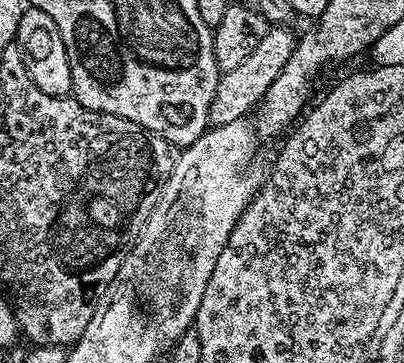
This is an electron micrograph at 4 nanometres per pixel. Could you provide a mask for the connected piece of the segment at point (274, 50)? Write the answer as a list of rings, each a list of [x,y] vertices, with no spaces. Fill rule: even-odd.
[[[286,27],[268,29],[265,40],[261,40],[261,44],[257,44],[257,49],[250,54],[249,60],[245,60],[245,64],[232,70],[222,71],[219,75],[217,92],[213,92],[213,104],[209,104],[208,123],[212,127],[234,122],[242,123],[243,117],[247,113],[250,115],[263,101],[265,92],[269,92],[269,88],[273,88],[273,80],[277,80],[277,76],[281,76],[281,68],[285,68],[285,64],[289,64],[289,56],[293,56],[296,41],[296,35],[291,35]]]

